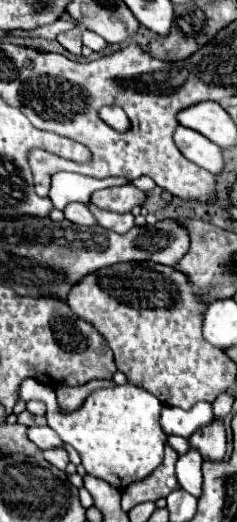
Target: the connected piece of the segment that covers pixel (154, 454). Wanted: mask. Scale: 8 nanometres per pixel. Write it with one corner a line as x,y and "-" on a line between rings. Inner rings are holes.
30,378
22,382
20,400
42,400
48,406
48,426
58,432
66,444
76,448
84,470
90,476
108,482
116,490
124,490
126,486
148,478
162,464
166,442
166,434
158,426
162,404
138,386
124,384
94,390
80,408
64,412
56,402
54,390
40,382
32,382

